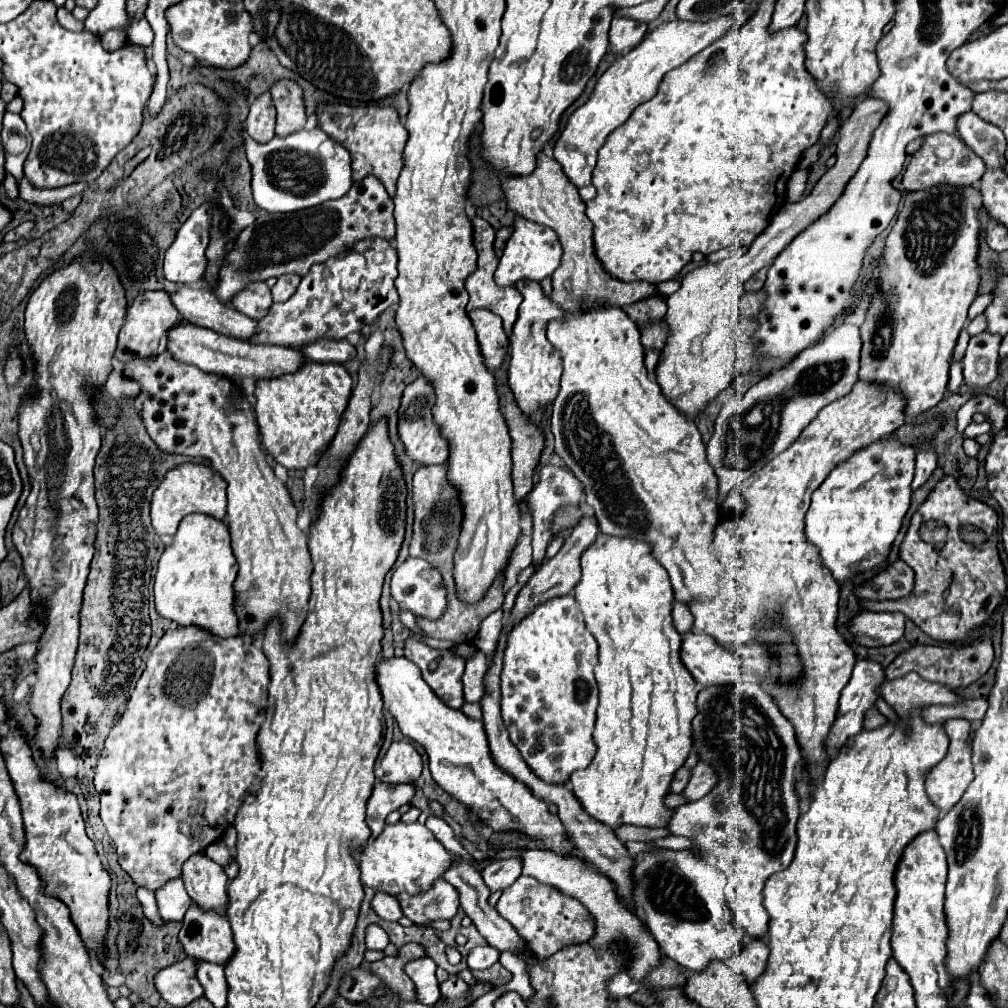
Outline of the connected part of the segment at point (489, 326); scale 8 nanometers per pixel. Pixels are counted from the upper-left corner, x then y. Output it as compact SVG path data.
M485 308L471 310L469 318L477 332L483 364L493 372L505 364L505 358L509 354L509 340L507 340L507 334L503 332L501 320L497 314Z

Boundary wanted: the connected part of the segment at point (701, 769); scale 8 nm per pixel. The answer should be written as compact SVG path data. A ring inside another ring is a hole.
M699 762L693 768L693 776L691 776L691 780L689 780L683 796L689 802L699 800L699 798L703 798L705 794L709 794L715 788L715 782L717 782L717 774L711 768L711 764L709 762Z

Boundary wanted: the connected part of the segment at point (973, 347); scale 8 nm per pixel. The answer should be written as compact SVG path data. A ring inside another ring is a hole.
M981 332L969 340L962 359L964 383L971 388L983 388L995 380L997 350L1001 336Z

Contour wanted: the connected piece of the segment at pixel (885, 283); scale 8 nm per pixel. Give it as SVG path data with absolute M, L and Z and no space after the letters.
M941 184L929 190L907 192L903 210L897 216L885 240L883 268L879 270L879 290L867 306L867 318L861 326L861 380L887 384L901 390L907 398L905 414L917 416L933 408L947 392L949 380L949 358L953 354L957 336L967 320L967 310L977 296L981 282L979 276L979 190L975 186L951 186Z

